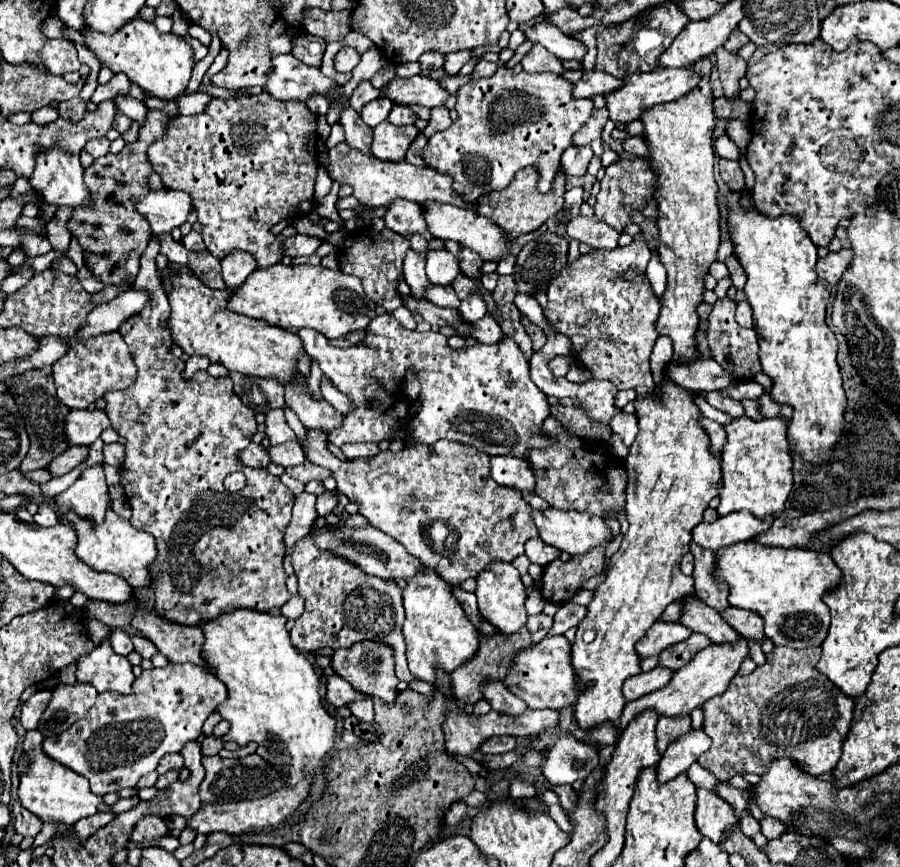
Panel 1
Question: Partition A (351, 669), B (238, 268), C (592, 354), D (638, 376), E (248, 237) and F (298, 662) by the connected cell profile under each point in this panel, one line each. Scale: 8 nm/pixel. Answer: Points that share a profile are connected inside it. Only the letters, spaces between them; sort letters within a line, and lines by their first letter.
A
B
C D
E
F

